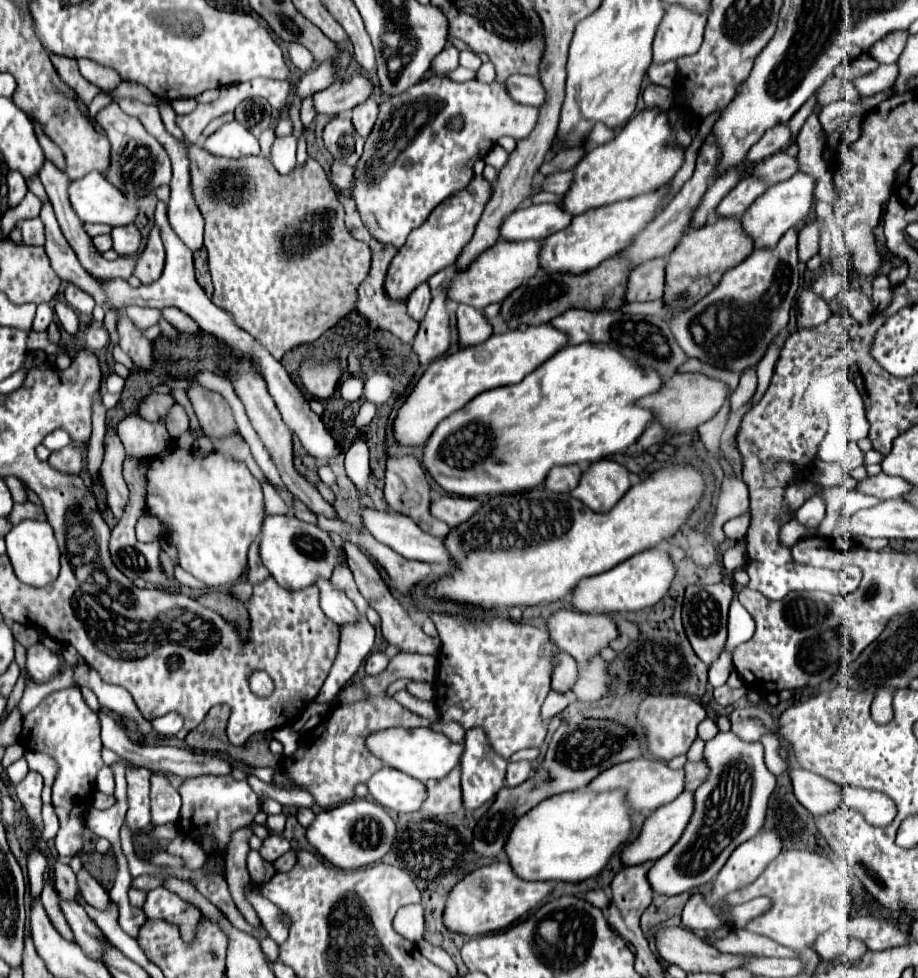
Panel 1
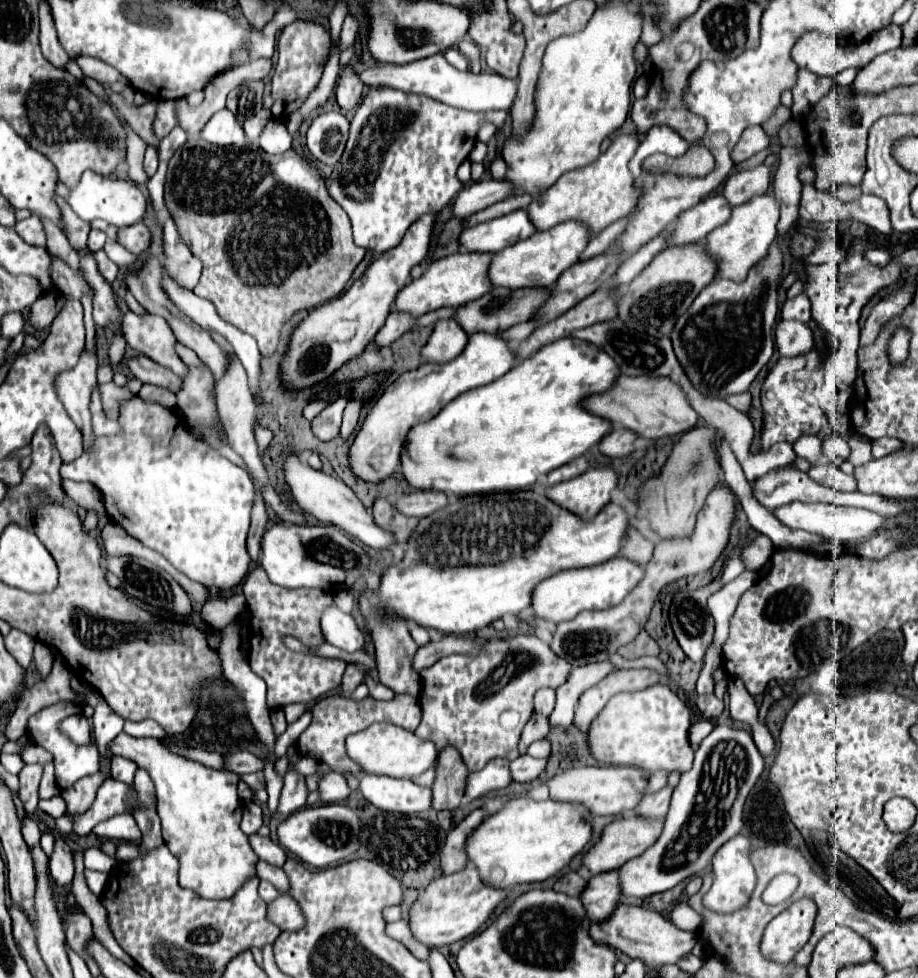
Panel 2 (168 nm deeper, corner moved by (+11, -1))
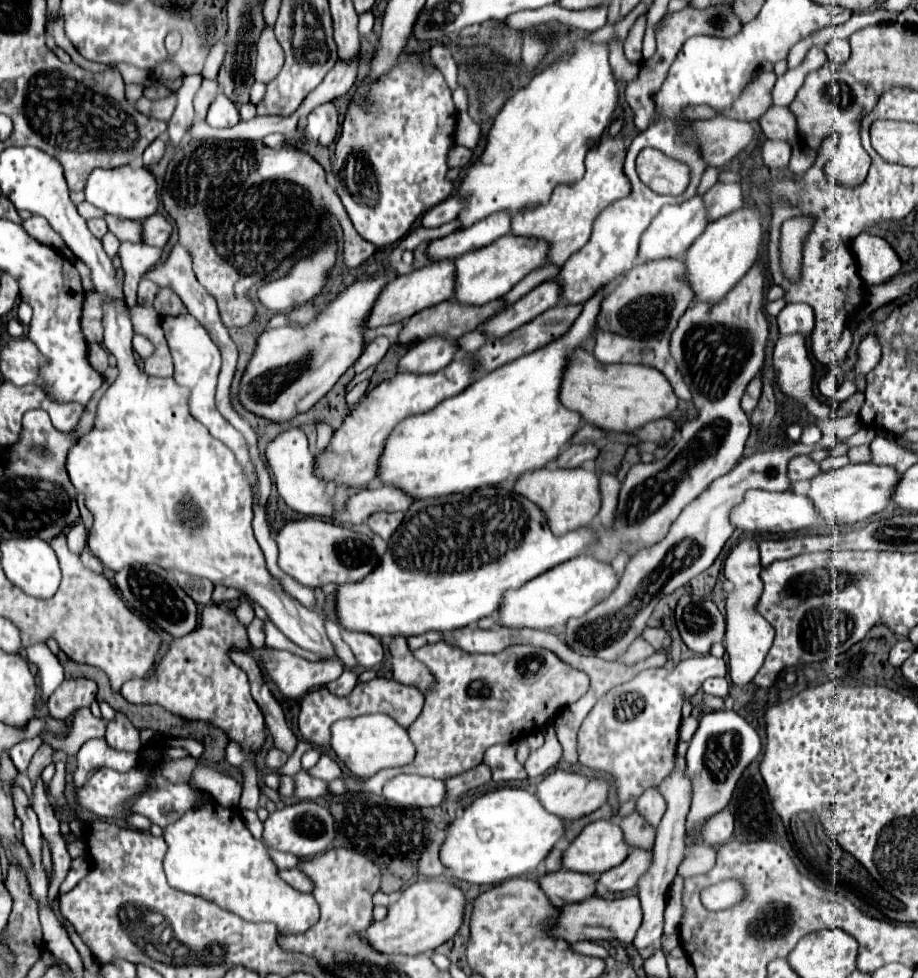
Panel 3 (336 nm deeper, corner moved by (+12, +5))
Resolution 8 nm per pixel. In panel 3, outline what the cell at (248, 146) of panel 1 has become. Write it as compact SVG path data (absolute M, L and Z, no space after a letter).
M224 94L218 96L210 104L206 122L210 122L210 126L214 126L214 128L230 128L230 126L238 124L240 122L240 114L238 114L236 104L230 98L226 98Z

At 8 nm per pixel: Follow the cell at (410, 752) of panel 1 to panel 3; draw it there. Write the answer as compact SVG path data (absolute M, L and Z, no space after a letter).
M364 714L350 720L338 720L330 726L330 732L332 732L330 738L332 750L346 764L346 768L358 778L370 778L382 768L404 766L412 762L416 756L408 732L386 714Z

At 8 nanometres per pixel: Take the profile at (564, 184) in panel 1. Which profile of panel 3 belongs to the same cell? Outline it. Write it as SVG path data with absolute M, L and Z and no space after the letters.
M452 194L450 198L446 198L446 202L440 202L438 206L434 206L434 210L428 210L424 216L422 216L422 226L424 228L436 228L436 226L442 226L446 222L452 222L456 216L458 216L458 210L464 206L464 200L462 196L458 194Z

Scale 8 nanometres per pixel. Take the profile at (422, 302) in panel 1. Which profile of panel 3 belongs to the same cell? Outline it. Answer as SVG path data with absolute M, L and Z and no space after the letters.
M378 336L374 342L370 342L370 344L364 348L364 352L360 354L358 362L354 362L356 374L364 372L364 370L370 368L370 366L376 366L376 364L384 358L384 354L388 352L388 348L390 348L390 340L384 338L384 336Z

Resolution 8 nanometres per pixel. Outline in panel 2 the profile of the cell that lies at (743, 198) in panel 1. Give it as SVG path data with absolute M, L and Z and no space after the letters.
M707 196L697 206L683 212L671 226L667 244L691 244L703 240L713 228L721 226L731 216L731 206L723 196Z

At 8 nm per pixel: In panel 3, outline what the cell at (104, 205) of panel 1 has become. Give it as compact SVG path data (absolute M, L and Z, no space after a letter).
M122 166L122 168L112 168L112 170L96 168L86 182L84 194L90 204L94 204L96 208L102 208L106 214L128 218L128 220L146 220L150 214L158 210L158 204L160 204L156 176L144 166L140 168Z

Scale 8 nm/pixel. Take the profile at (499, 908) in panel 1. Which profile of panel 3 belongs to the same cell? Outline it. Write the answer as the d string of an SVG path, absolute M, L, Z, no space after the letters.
M420 880L402 890L400 898L388 906L388 914L384 920L374 922L366 930L362 930L362 940L368 942L374 950L384 954L404 954L418 956L424 952L432 952L440 944L448 942L456 936L462 924L464 912L464 894L460 888L448 882L438 880Z

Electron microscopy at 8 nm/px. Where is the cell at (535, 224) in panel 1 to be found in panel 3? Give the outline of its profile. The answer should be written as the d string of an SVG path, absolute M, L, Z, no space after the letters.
M506 212L492 214L492 216L476 222L474 226L466 228L466 230L456 230L444 238L432 240L426 248L426 256L430 262L454 260L466 252L488 246L496 238L510 232L510 220L512 220L512 216Z

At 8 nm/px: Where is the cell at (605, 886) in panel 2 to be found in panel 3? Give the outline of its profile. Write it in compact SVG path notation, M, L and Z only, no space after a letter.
M562 868L558 872L548 872L546 876L538 878L538 886L542 886L542 892L550 898L550 904L558 906L580 902L592 896L596 878Z

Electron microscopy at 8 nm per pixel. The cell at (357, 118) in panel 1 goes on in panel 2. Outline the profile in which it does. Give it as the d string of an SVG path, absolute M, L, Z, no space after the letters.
M347 66L341 70L339 82L337 82L337 104L343 112L351 112L359 106L363 98L363 84L359 84L357 74Z

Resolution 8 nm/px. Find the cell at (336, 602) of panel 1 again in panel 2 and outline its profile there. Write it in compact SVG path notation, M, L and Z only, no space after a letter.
M331 604L323 610L321 630L323 630L323 636L329 644L333 644L333 646L337 646L345 652L361 650L363 644L365 644L363 632L359 630L353 616L345 614L335 604Z

